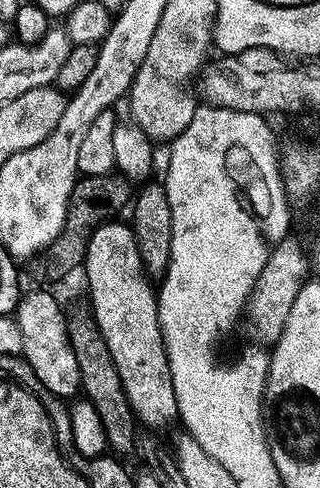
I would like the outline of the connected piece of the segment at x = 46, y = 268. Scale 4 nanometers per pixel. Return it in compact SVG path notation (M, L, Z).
M118 173L88 174L80 177L72 188L72 194L68 200L67 218L64 220L64 228L58 236L38 255L35 270L44 274L49 280L63 277L65 272L71 271L77 265L83 264L83 258L87 255L87 245L91 239L91 233L102 222L114 219L118 210L126 211L133 202L133 183L131 179L120 176Z

